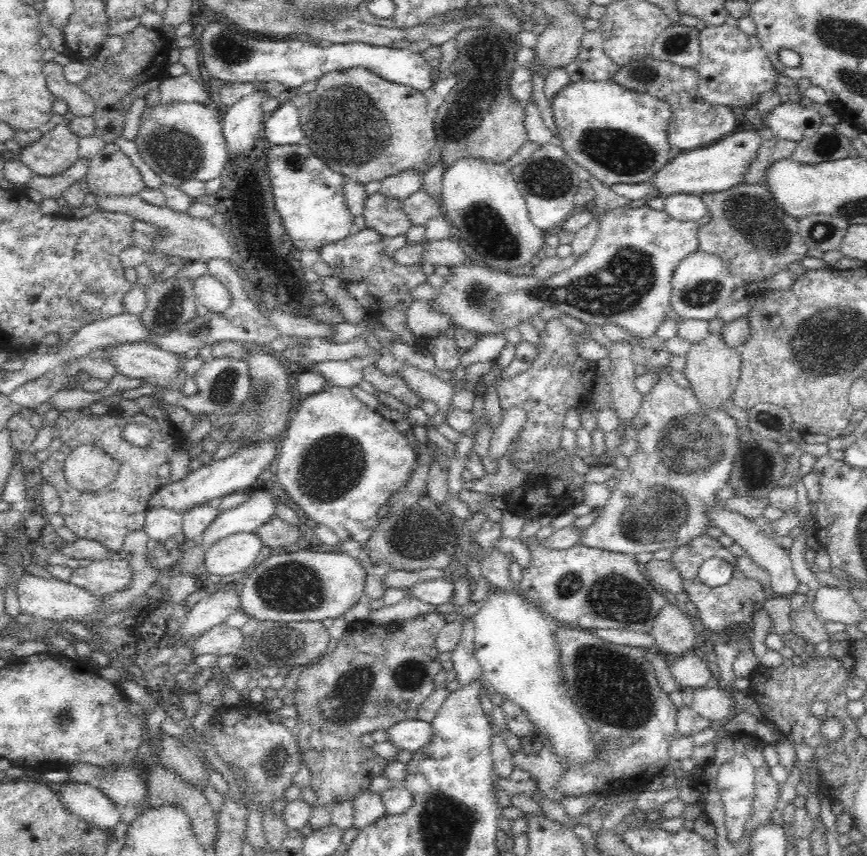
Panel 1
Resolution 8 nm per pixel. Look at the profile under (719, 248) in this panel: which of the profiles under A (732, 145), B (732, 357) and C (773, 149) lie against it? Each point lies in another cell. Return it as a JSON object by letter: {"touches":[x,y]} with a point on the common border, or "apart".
{"A":{"touches":[722,190]},"B":"apart","C":{"touches":[752,183]}}

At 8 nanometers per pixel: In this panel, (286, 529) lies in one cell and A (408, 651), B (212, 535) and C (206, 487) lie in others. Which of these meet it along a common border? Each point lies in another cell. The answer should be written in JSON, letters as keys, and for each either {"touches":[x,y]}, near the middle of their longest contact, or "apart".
{"A":"apart","B":{"touches":[263,522]},"C":"apart"}

